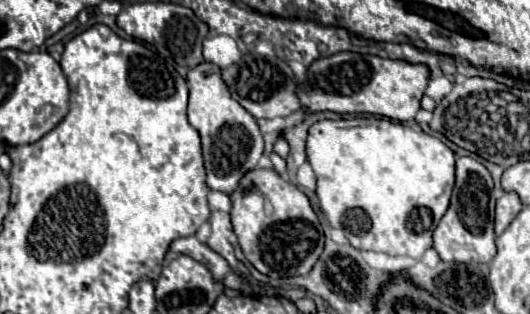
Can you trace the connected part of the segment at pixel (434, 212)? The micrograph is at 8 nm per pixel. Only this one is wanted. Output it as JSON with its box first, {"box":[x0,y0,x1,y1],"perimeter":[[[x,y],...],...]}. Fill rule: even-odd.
{"box":[306,118,456,258],"perimeter":[[[390,118],[318,120],[308,130],[306,154],[316,174],[320,210],[326,214],[332,228],[342,228],[346,232],[354,248],[420,258],[432,246],[432,230],[448,210],[454,188],[456,154],[442,140]]]}

